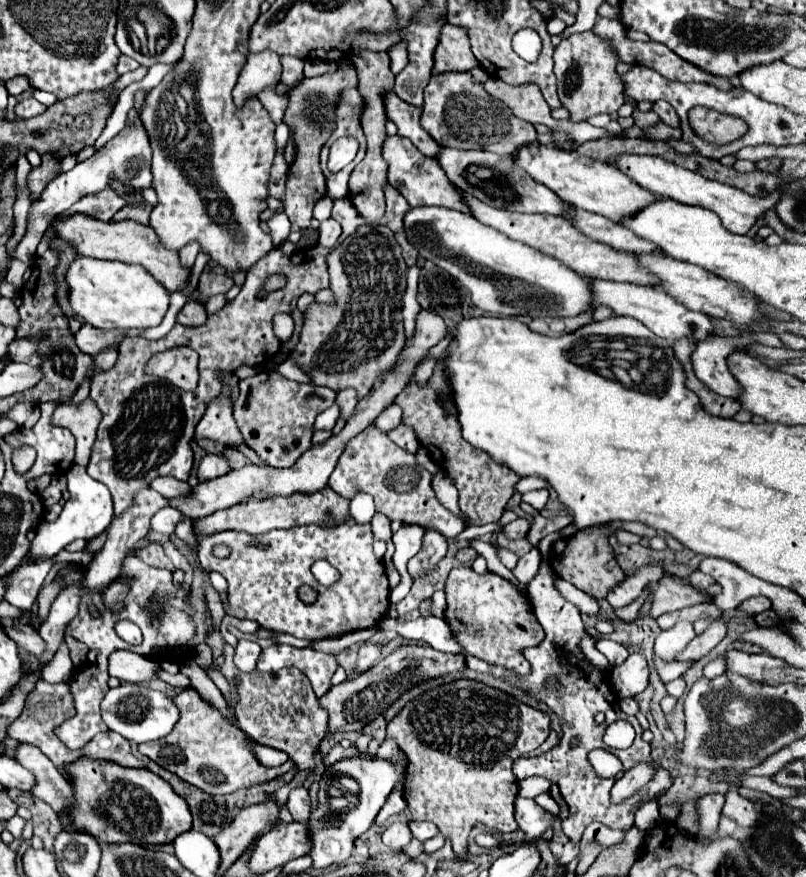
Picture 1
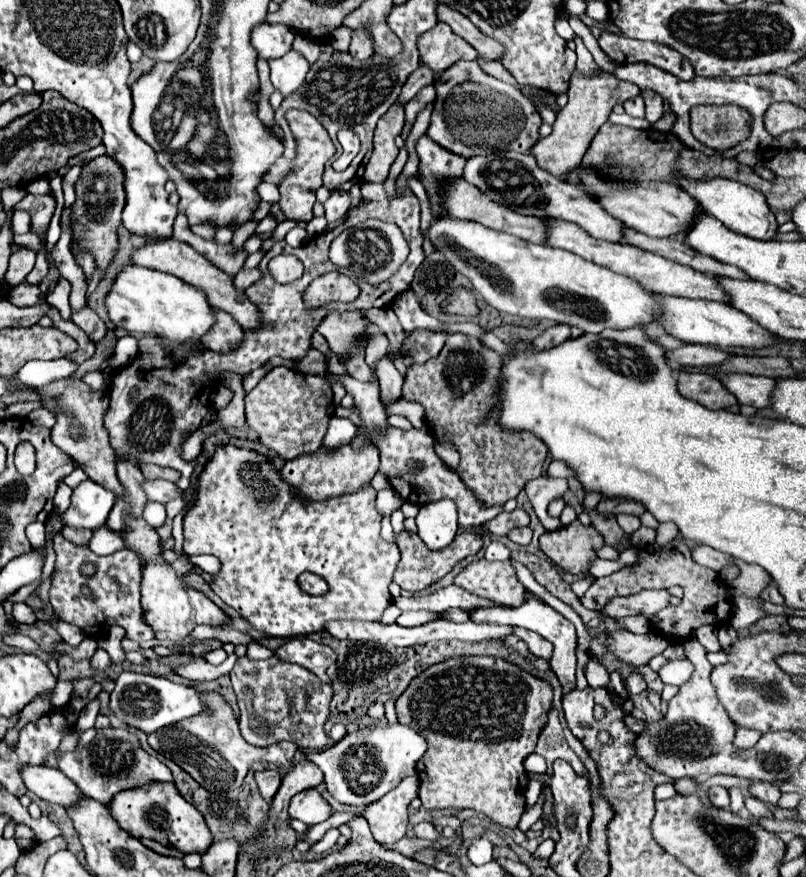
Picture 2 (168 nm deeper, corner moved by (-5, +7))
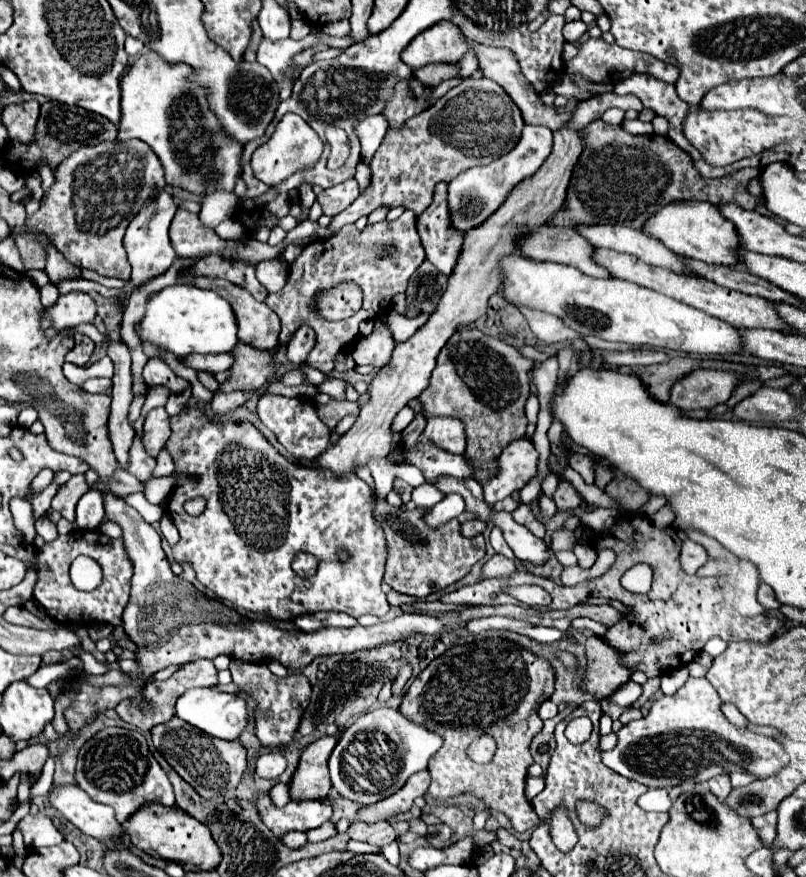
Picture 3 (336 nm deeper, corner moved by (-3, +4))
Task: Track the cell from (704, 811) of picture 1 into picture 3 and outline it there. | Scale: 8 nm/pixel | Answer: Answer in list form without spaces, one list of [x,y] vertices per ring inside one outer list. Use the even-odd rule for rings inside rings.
[[[717,775],[709,781],[709,787],[713,791],[713,795],[717,795],[719,801],[725,801],[725,795],[729,795],[731,791],[731,781],[729,781],[729,775]]]

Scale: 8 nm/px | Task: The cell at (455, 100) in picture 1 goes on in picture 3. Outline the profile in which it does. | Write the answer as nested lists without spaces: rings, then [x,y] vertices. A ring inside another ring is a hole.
[[[465,79],[453,87],[447,95],[437,99],[429,111],[409,119],[405,131],[387,131],[381,147],[371,161],[371,187],[361,193],[345,211],[333,217],[331,227],[339,231],[347,223],[355,223],[359,217],[367,217],[377,207],[405,207],[419,217],[433,201],[433,189],[437,183],[451,181],[461,171],[491,163],[509,153],[523,129],[521,111],[509,99],[509,95],[491,79],[479,81]]]

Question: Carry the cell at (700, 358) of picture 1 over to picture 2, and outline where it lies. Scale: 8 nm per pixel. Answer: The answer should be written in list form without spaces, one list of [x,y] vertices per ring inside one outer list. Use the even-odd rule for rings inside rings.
[[[729,372],[721,374],[719,380],[723,386],[737,396],[739,404],[749,404],[755,408],[767,408],[771,400],[771,390],[773,390],[773,380],[765,376],[753,376],[753,374],[739,374],[739,372]]]

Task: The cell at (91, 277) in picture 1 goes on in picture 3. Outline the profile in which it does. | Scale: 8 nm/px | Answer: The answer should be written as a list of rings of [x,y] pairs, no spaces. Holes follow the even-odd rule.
[[[173,285],[147,301],[145,319],[141,321],[141,337],[171,351],[173,355],[219,355],[229,353],[237,345],[237,319],[221,295],[195,285]]]

